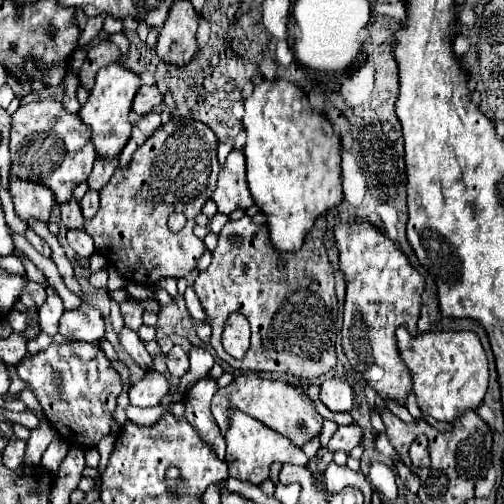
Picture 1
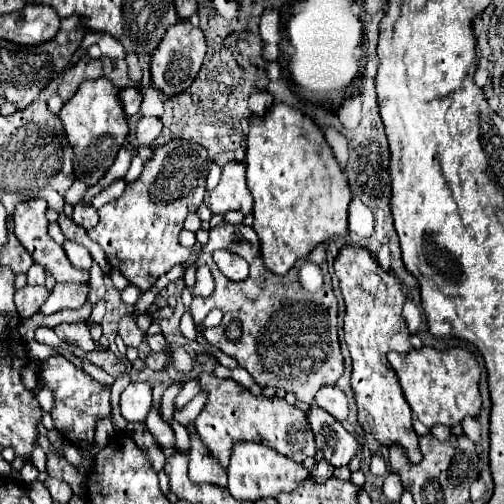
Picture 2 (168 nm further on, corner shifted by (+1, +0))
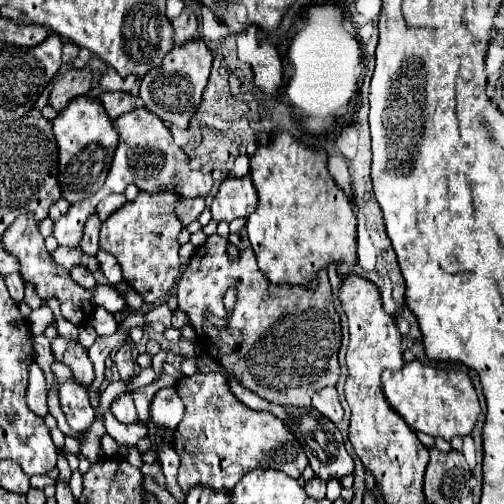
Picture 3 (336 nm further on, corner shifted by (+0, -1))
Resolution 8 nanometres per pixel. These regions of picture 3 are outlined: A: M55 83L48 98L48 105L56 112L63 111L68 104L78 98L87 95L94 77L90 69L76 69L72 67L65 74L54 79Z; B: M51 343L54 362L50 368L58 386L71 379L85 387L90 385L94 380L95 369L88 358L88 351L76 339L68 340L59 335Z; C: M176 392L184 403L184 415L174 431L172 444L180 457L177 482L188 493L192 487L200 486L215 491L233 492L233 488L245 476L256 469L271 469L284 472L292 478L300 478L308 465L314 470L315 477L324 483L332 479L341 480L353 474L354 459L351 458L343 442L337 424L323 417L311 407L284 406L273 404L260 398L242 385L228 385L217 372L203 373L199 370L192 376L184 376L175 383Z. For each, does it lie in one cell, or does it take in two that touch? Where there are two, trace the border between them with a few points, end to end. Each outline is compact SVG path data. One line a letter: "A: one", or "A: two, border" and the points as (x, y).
A: one
B: two, border (54, 361), (62, 361), (69, 368), (72, 378)
C: two, border (231, 386), (231, 392), (245, 405), (275, 415), (300, 445), (309, 464)

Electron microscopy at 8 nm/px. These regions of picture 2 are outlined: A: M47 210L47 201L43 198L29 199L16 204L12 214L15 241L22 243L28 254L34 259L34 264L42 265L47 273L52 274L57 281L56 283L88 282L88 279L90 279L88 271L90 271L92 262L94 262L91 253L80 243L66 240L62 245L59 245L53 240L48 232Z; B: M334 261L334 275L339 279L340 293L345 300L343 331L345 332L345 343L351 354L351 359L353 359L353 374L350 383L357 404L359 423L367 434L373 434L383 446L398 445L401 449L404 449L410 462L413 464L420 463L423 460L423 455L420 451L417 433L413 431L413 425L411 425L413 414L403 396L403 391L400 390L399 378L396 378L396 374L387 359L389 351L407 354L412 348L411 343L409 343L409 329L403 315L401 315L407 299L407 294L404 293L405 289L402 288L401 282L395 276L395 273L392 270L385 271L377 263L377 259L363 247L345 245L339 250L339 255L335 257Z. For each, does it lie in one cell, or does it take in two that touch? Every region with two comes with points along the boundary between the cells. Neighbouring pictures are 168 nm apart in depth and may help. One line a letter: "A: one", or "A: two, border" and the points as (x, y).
A: two, border (62, 245), (66, 256), (77, 267), (87, 272)
B: one

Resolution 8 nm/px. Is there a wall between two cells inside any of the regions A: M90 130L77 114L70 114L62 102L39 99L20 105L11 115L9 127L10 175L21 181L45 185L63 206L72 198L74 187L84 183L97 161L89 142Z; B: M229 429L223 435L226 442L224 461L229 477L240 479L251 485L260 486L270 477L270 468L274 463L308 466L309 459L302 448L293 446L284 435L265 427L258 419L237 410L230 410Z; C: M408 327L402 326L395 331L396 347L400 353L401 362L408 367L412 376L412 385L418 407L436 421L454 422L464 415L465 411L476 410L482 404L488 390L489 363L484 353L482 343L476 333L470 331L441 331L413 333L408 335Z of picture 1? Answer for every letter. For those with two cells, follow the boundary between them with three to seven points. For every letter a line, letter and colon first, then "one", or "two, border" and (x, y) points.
A: one
B: one
C: one

